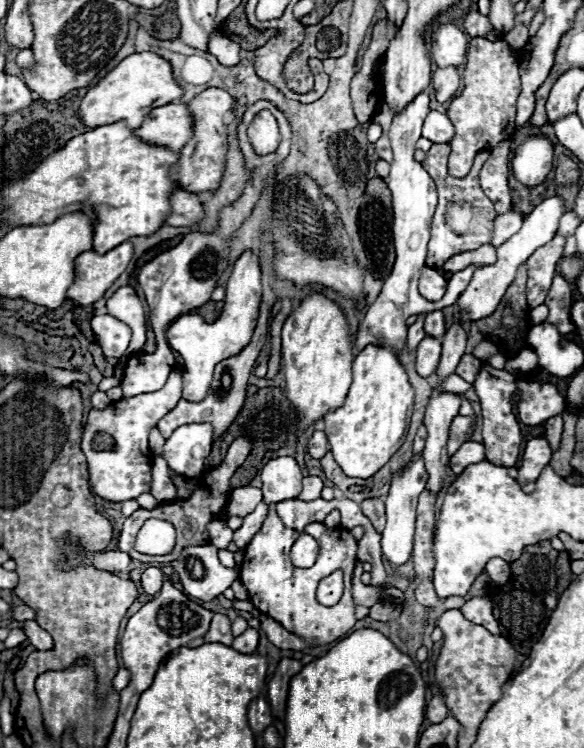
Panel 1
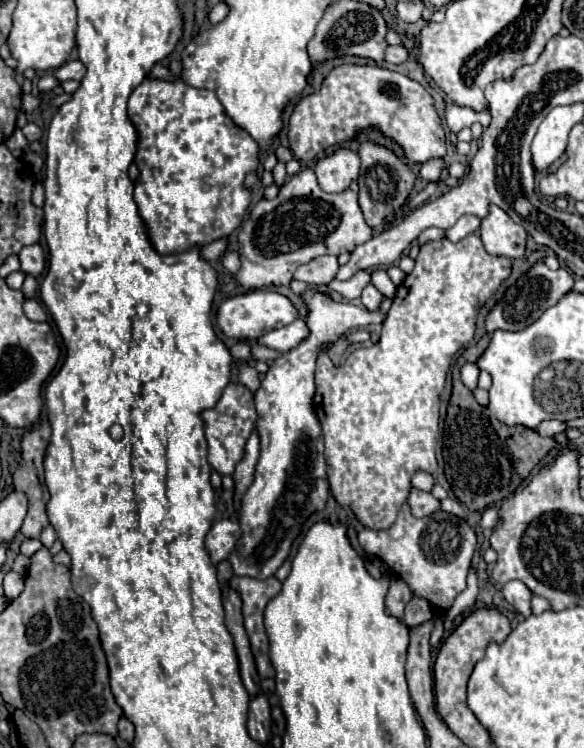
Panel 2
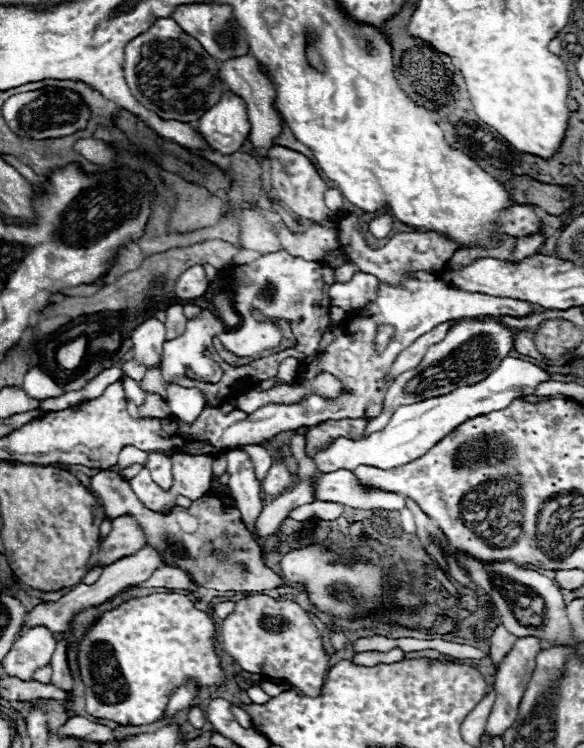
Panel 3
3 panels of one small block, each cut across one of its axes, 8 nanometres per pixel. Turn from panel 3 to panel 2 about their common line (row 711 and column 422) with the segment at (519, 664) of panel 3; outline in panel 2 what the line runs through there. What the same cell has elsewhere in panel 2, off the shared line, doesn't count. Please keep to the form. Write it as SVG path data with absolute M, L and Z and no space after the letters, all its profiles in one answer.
M412 488L410 496L408 496L408 504L410 504L412 516L416 516L416 518L426 518L426 516L434 514L436 510L440 510L440 500L436 500L432 494L416 490L416 488Z

